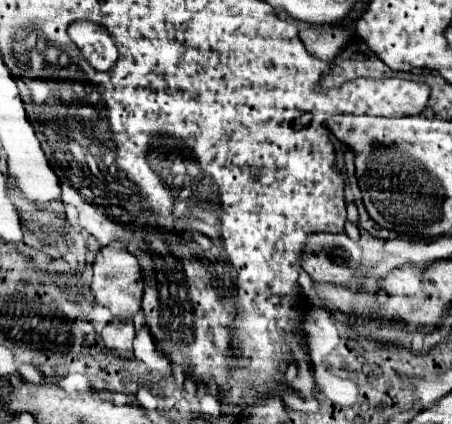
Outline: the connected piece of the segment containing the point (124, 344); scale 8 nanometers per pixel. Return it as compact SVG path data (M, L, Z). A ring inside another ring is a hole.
M113 318L101 332L101 338L105 342L105 348L121 358L121 360L131 360L133 358L133 340L135 340L135 326L131 320L119 322L119 318Z

